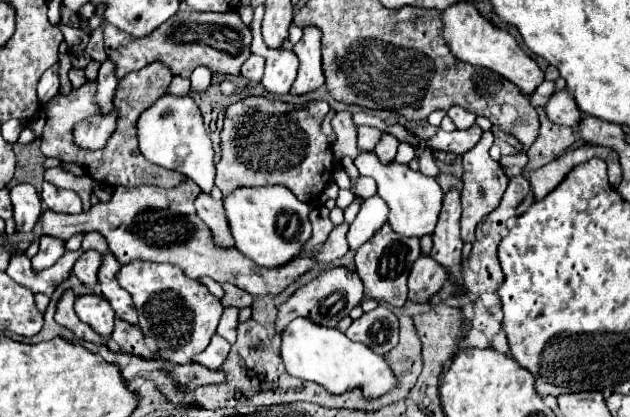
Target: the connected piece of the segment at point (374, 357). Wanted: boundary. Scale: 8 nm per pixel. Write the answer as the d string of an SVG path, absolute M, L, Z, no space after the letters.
M304 318L292 320L282 332L280 354L288 374L316 382L326 388L328 394L344 394L348 390L360 388L364 398L372 400L388 394L398 384L390 364L382 356L360 342L348 340L338 328L320 328L318 324L312 324Z

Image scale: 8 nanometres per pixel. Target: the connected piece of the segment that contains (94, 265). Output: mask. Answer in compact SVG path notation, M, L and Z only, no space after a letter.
M96 250L82 252L78 262L74 264L74 276L88 288L94 288L98 282L98 268L102 264L102 256Z

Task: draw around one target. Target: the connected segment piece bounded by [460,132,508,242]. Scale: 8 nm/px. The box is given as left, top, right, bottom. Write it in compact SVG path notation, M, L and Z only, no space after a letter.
M484 132L482 136L482 146L474 146L470 152L462 156L462 166L464 166L464 190L462 190L462 240L464 242L474 242L474 230L476 226L492 212L498 208L502 194L508 188L508 176L504 174L502 166L490 158L488 150L492 146L492 132Z

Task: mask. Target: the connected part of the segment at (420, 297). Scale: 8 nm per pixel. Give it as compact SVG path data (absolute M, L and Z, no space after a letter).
M420 256L410 270L408 278L408 300L414 304L430 302L432 296L446 282L446 272L430 256Z

